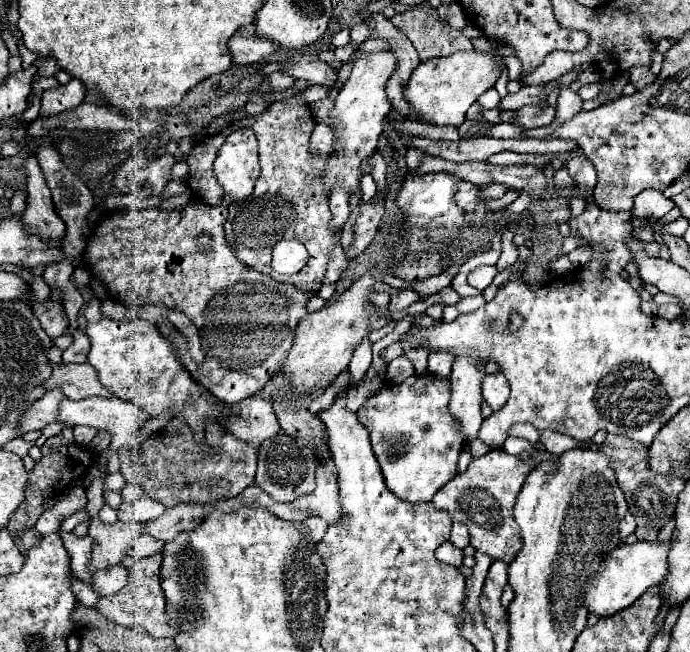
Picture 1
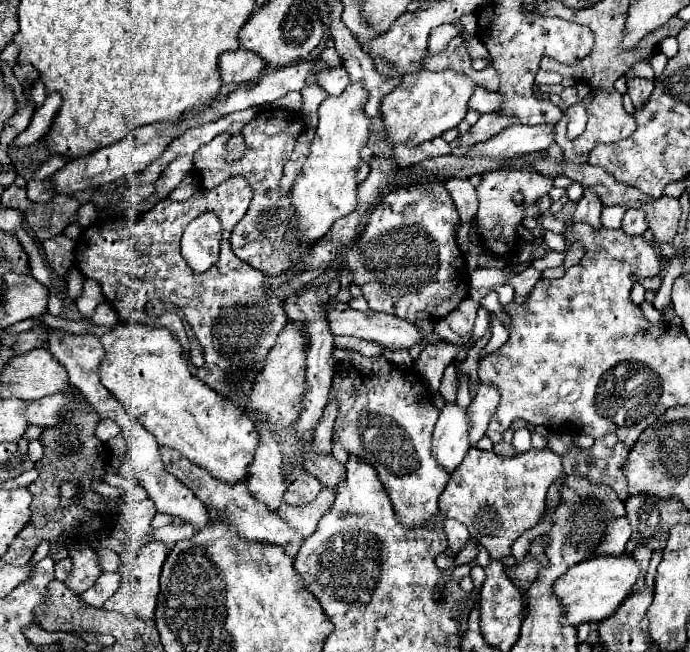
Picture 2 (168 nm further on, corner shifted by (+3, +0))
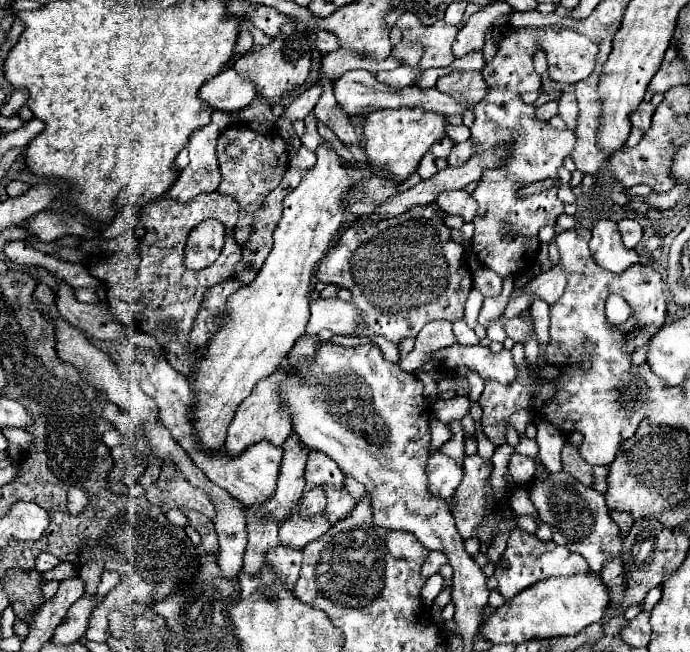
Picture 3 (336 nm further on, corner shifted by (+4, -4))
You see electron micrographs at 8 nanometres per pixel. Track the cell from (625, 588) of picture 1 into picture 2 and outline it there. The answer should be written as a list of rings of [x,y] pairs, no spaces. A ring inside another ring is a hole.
[[[629,555],[593,557],[583,563],[573,565],[565,575],[561,575],[553,583],[553,595],[559,599],[563,607],[567,625],[603,621],[611,617],[617,611],[617,607],[623,603],[623,599],[631,593],[631,587],[635,585],[637,577],[639,577],[639,565]]]

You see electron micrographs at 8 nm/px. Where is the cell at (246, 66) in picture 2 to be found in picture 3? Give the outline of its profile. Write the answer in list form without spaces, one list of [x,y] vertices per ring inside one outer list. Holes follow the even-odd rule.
[[[234,67],[224,69],[200,87],[200,99],[220,111],[238,111],[250,105],[256,97],[256,87],[248,77],[242,77]]]

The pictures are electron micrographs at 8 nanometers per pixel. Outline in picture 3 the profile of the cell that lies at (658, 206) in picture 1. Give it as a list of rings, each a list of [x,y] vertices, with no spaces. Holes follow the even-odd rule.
[[[622,219],[618,221],[618,229],[620,229],[620,235],[622,235],[622,243],[624,247],[632,249],[638,245],[640,237],[642,237],[642,227],[638,221],[634,219]]]

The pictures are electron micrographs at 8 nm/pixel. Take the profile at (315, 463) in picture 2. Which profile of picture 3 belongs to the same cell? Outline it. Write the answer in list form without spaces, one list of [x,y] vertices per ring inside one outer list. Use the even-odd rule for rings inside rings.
[[[324,485],[324,491],[326,491],[326,499],[328,499],[324,513],[328,515],[330,523],[336,523],[336,519],[348,515],[348,511],[356,505],[356,499],[346,489],[338,489],[334,485]]]

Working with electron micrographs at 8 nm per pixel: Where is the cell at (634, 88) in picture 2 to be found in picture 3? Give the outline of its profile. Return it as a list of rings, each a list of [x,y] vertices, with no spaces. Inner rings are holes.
[[[642,101],[638,107],[636,107],[636,111],[630,115],[632,119],[632,125],[634,127],[638,127],[638,129],[642,129],[642,131],[646,131],[648,127],[650,127],[650,119],[652,119],[652,113],[654,113],[654,107],[652,107],[652,103],[648,103],[648,101]]]

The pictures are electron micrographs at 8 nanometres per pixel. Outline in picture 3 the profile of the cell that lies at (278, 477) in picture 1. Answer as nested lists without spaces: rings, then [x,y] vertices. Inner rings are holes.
[[[310,487],[310,489],[306,489],[304,495],[302,495],[302,499],[300,499],[300,509],[298,509],[298,511],[300,511],[304,517],[308,517],[308,515],[314,515],[314,513],[324,511],[324,507],[326,507],[324,491],[322,491],[320,487]]]

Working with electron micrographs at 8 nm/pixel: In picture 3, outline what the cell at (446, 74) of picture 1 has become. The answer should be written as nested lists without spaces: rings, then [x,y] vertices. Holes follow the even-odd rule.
[[[400,107],[368,113],[364,123],[364,151],[368,155],[368,163],[380,169],[388,169],[394,173],[396,181],[404,181],[416,171],[430,145],[446,135],[446,127],[448,119],[444,115],[428,111],[424,107]]]

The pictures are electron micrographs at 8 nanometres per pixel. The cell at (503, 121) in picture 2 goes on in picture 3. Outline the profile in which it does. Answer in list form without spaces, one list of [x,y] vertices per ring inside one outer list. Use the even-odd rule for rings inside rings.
[[[468,139],[468,141],[464,141],[464,143],[456,143],[454,147],[452,147],[452,153],[450,153],[450,157],[448,157],[448,163],[450,165],[462,165],[472,153],[474,153],[474,141],[472,139]]]

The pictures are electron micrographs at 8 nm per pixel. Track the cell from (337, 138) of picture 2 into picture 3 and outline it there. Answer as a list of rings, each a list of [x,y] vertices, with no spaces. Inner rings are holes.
[[[328,141],[320,143],[314,153],[316,165],[308,169],[300,185],[284,197],[284,213],[274,231],[274,247],[264,267],[248,287],[238,289],[228,299],[228,319],[208,339],[190,375],[190,385],[196,393],[192,419],[204,449],[222,449],[226,429],[238,405],[250,395],[256,381],[280,367],[294,341],[306,331],[310,317],[310,279],[344,221],[344,197],[354,185],[342,157]]]

